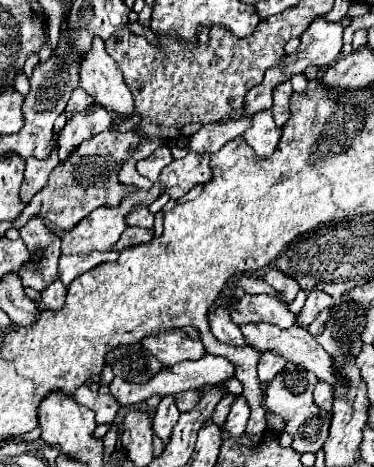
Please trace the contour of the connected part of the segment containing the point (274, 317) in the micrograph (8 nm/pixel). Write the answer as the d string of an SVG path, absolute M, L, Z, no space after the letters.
M246 294L240 302L230 304L230 312L236 324L268 322L276 324L278 328L290 328L296 322L294 314L286 306L280 306L274 296L262 296L262 294L258 296Z

